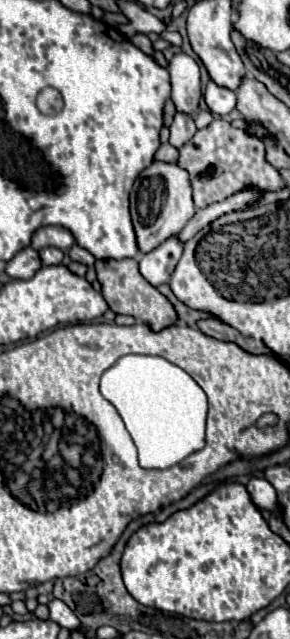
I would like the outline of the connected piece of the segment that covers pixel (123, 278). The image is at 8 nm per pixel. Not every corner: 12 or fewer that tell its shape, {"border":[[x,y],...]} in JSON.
{"border":[[98,260],[102,296],[160,332],[178,322],[172,302],[138,260]]}

